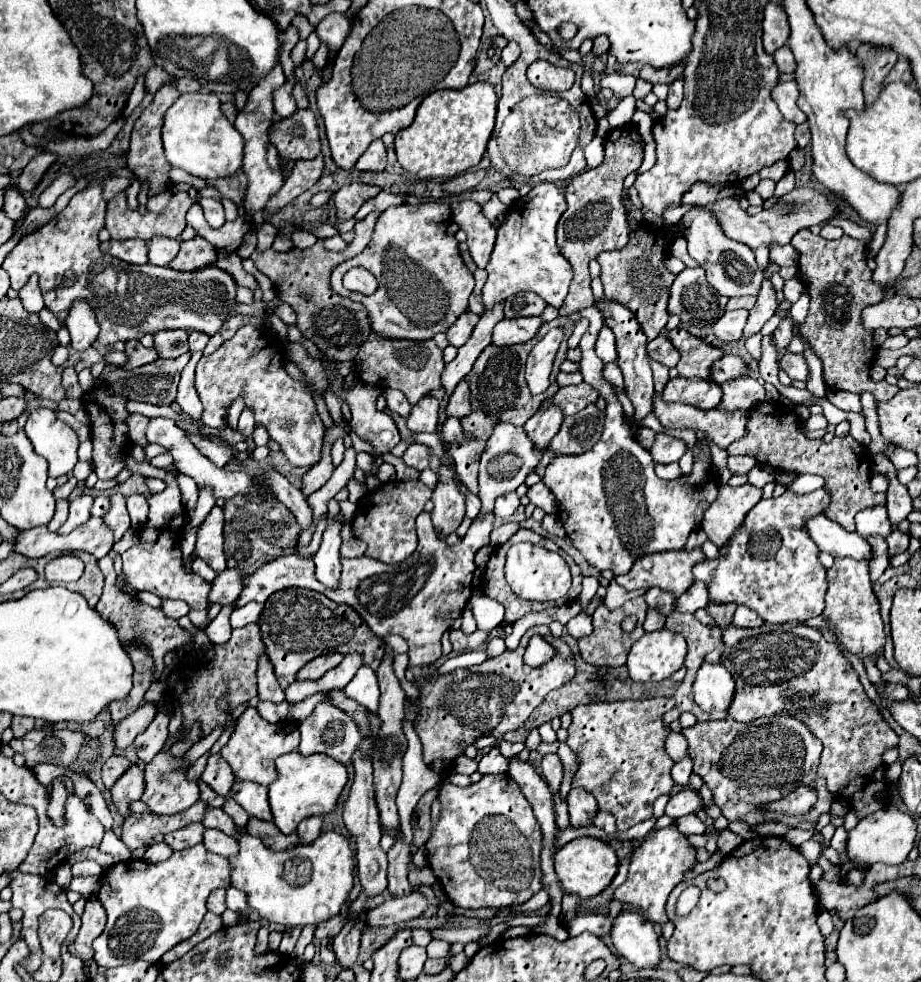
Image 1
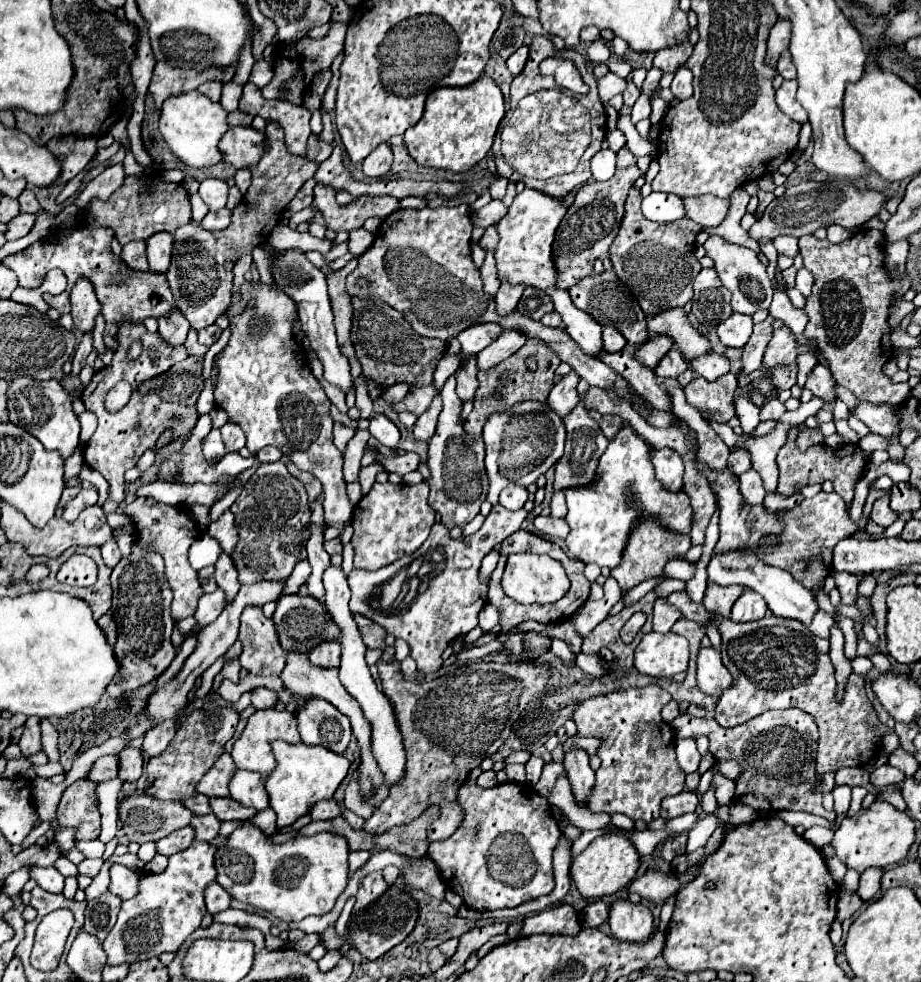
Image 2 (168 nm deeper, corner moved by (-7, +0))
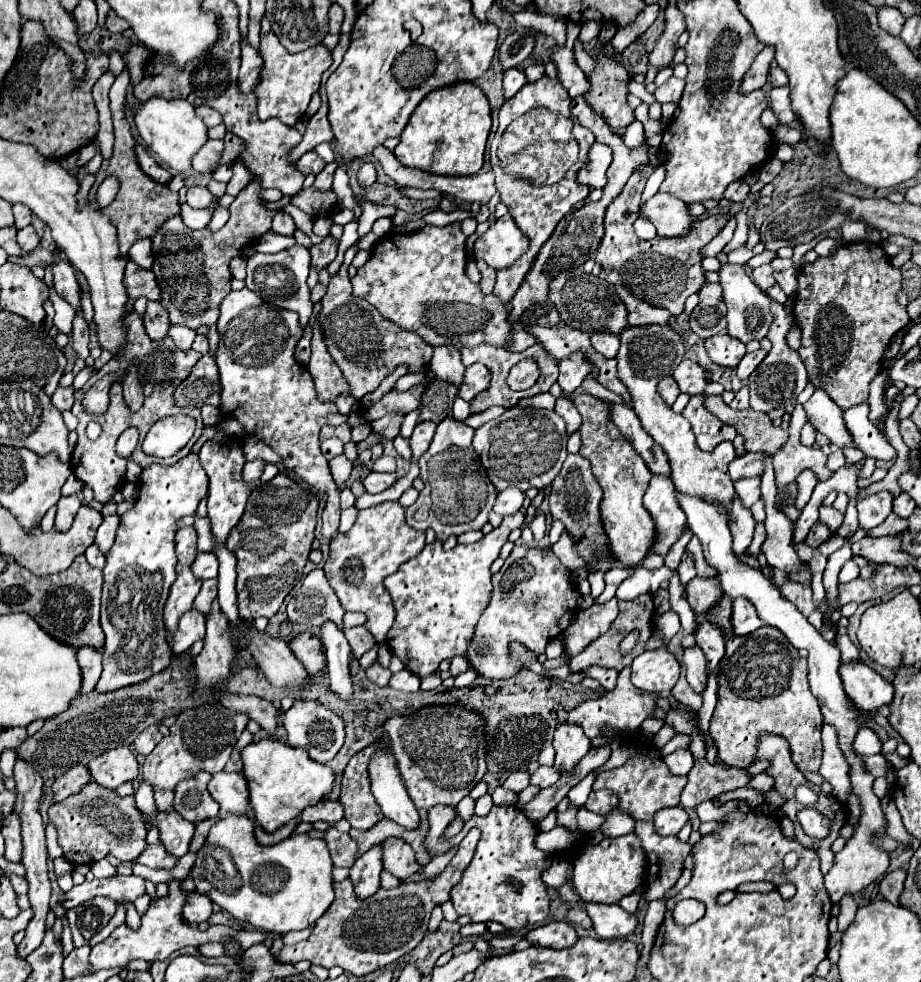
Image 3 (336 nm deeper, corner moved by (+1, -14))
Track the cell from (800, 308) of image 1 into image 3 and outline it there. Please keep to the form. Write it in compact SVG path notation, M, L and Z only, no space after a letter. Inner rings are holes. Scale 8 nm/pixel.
M795 267L785 269L785 271L773 271L773 277L775 277L777 285L779 285L789 297L795 295L795 291L797 291L797 269L795 269Z

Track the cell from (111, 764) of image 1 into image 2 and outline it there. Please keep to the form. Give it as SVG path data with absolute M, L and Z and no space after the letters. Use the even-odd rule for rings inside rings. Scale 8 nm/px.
M105 755L101 759L97 759L89 771L89 779L91 781L107 781L107 779L115 779L119 771L119 761L117 755Z

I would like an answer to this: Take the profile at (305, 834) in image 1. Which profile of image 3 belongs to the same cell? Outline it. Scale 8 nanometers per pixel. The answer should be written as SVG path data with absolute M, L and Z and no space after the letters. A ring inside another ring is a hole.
M321 799L319 803L303 809L301 819L307 823L315 823L315 821L327 821L329 825L335 825L337 821L343 819L343 805L339 801L331 801L331 799Z

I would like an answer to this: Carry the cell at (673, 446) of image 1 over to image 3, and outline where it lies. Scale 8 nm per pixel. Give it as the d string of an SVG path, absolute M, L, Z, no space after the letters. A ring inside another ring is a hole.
M653 475L649 489L643 497L645 509L651 513L655 521L655 545L651 545L651 553L657 553L665 557L671 549L671 545L683 535L687 529L685 515L675 499L675 487L669 477L665 475Z

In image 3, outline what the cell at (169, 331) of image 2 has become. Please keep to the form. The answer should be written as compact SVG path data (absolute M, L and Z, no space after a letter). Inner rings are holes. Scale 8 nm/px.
M149 301L147 309L145 309L145 315L143 315L143 325L145 325L145 331L151 339L155 339L155 341L163 339L169 331L169 325L171 325L167 309L161 303Z

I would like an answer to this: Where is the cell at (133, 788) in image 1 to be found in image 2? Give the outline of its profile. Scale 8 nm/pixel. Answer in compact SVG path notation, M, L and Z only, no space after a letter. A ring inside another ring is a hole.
M125 747L119 753L119 779L125 783L137 783L143 773L143 753L133 747Z

